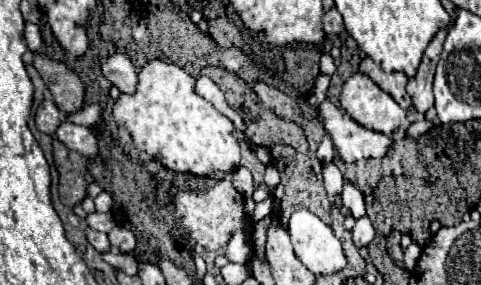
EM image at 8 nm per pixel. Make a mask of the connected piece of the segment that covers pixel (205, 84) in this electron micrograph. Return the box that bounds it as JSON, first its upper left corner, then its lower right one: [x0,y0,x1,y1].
[194,75,242,121]

